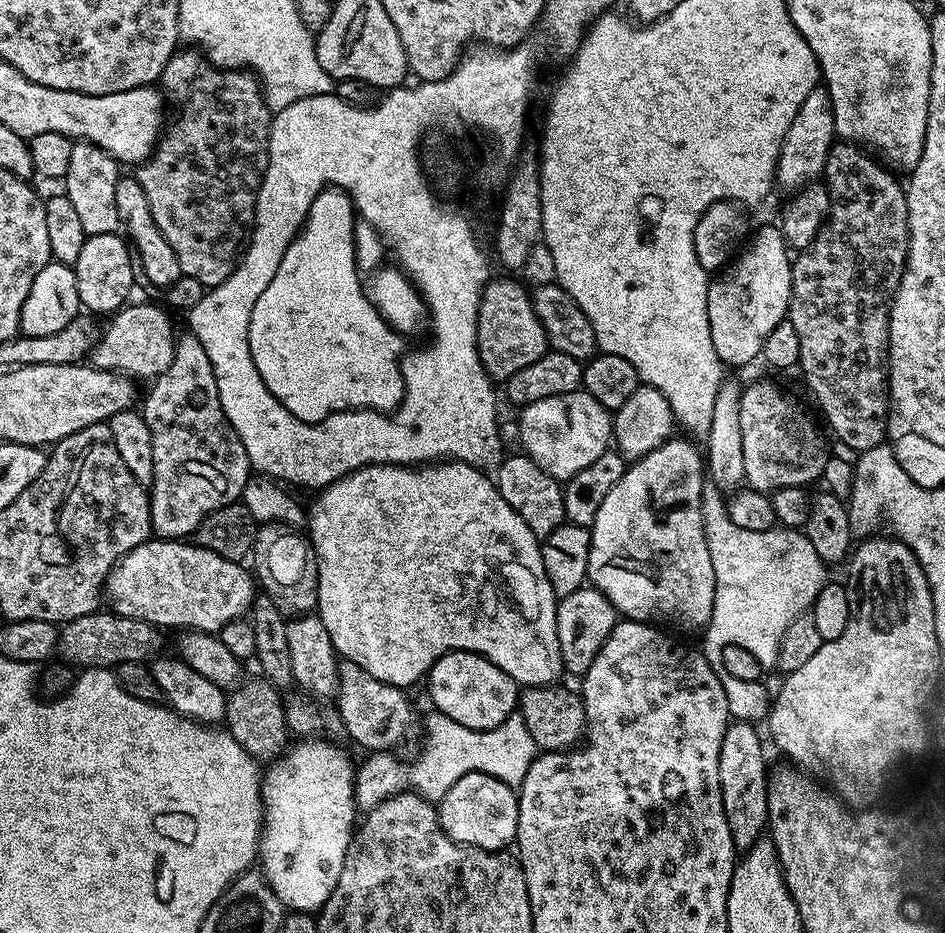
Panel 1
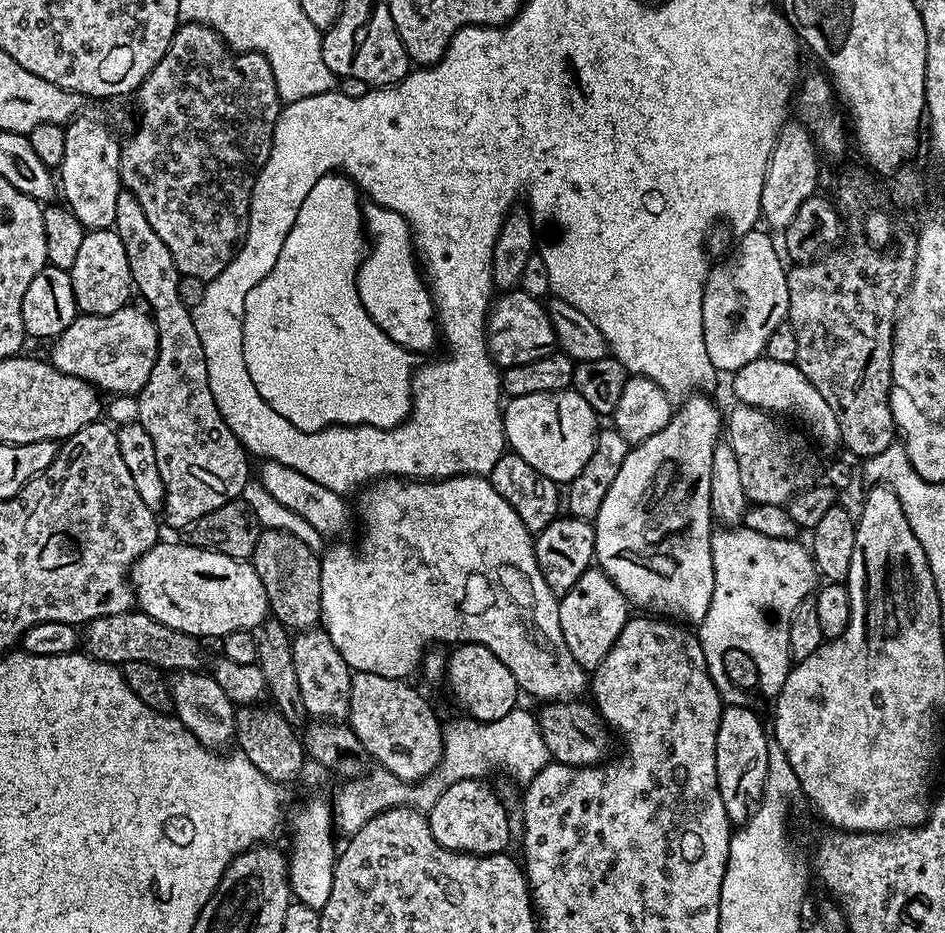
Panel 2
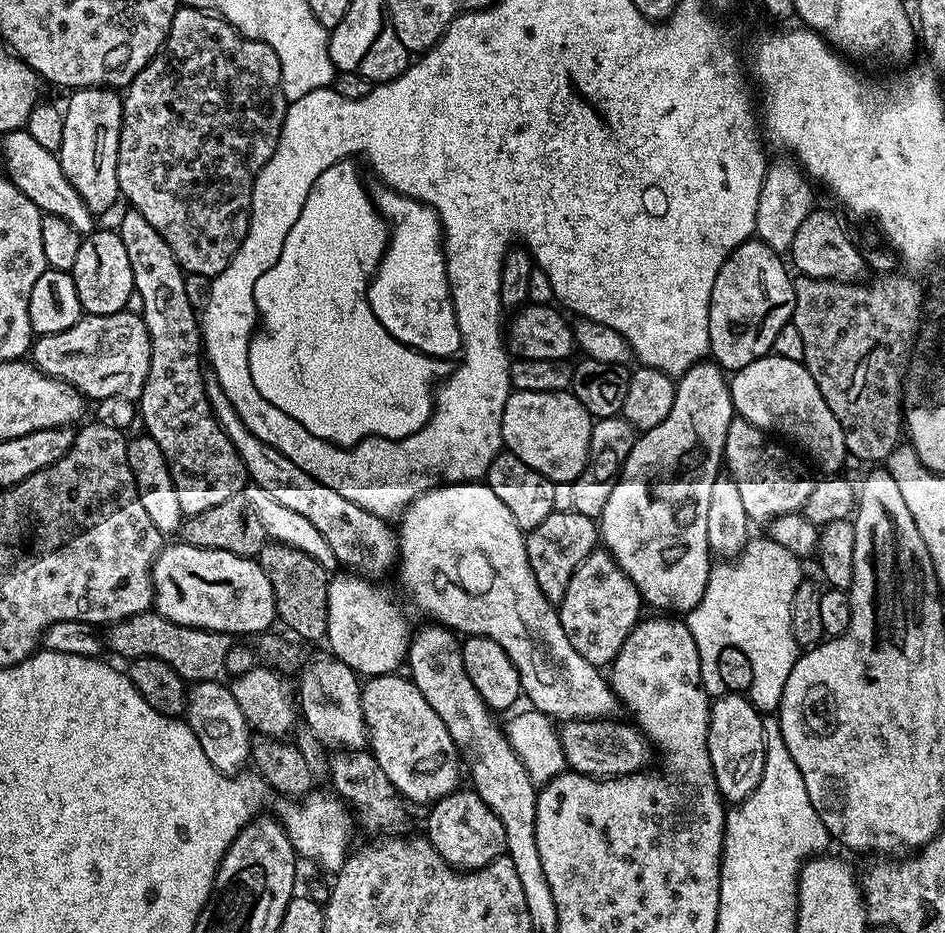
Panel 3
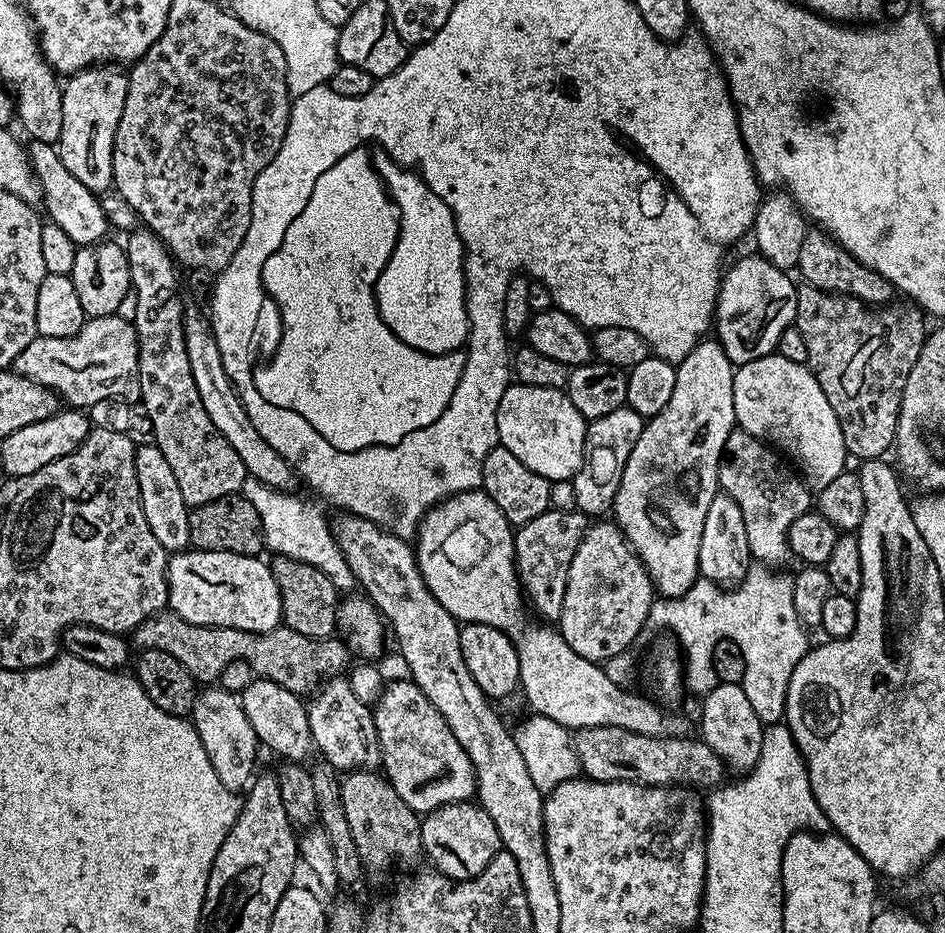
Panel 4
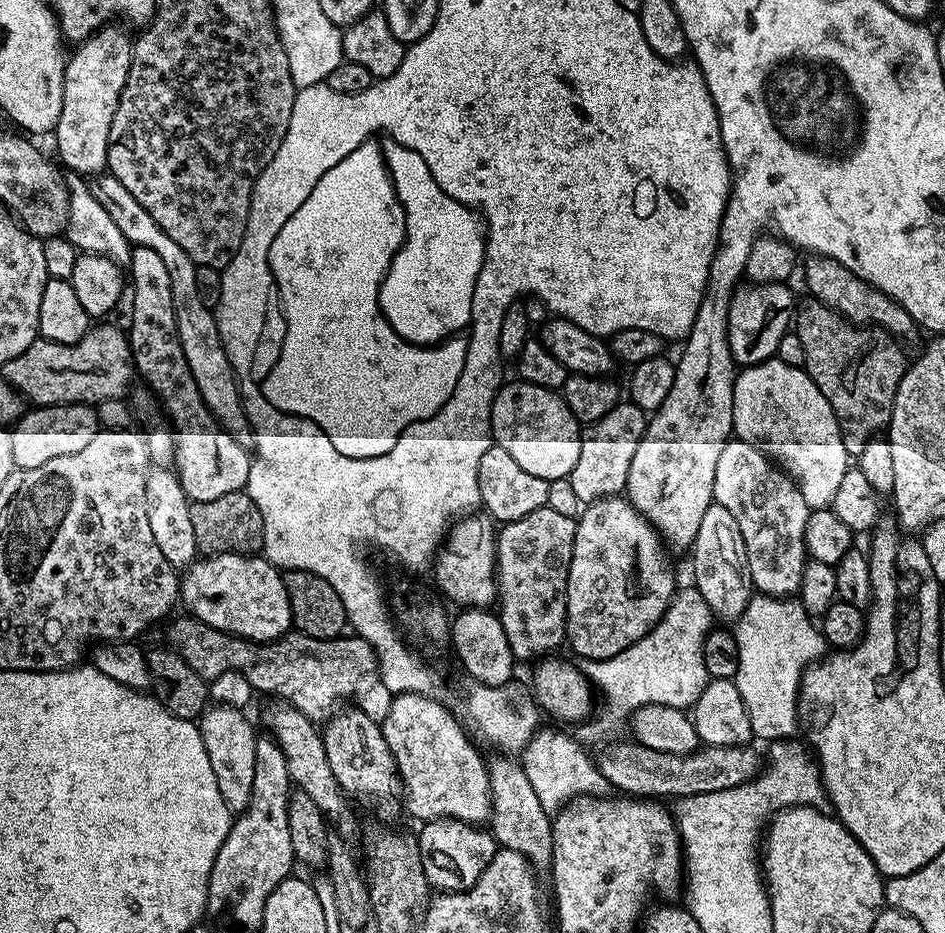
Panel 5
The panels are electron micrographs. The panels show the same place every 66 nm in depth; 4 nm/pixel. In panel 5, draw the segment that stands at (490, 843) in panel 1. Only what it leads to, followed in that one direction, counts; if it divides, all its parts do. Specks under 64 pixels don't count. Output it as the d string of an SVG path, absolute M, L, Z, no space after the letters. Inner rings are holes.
M430 820L421 828L424 829L419 830L418 837L422 867L431 887L440 892L465 892L470 886L474 886L486 870L486 866L490 866L498 847L495 836L487 827L467 824L461 820Z

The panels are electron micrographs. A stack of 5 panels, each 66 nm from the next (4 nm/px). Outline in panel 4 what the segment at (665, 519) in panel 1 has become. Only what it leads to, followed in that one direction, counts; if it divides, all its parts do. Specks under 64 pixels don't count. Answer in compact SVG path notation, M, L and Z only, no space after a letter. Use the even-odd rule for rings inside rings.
M705 338L700 340L690 354L676 365L676 381L674 382L674 394L670 394L670 402L662 406L662 410L657 416L651 417L645 423L642 434L638 442L634 442L634 450L630 450L630 458L626 462L626 470L622 470L622 482L618 486L618 494L614 498L610 509L614 517L614 523L617 528L624 534L628 545L632 551L639 556L640 561L644 564L644 569L648 572L648 577L652 580L652 587L661 597L675 598L686 594L697 583L700 576L700 563L698 562L698 550L702 546L702 530L706 526L706 510L710 510L710 502L718 494L718 485L720 483L720 462L724 455L726 438L737 427L736 415L734 414L734 378L732 377L734 366L730 358L726 358L726 350L722 350L720 341L715 338Z

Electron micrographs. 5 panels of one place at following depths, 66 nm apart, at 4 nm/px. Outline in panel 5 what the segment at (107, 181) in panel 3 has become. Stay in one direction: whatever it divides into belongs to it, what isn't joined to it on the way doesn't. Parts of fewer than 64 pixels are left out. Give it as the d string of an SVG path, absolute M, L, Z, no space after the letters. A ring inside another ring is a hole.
M101 26L75 45L76 53L67 57L64 65L64 93L62 114L54 133L56 152L72 174L85 178L95 177L108 167L108 139L110 122L114 122L114 110L118 110L120 91L126 86L126 78L132 61L134 40L120 28Z

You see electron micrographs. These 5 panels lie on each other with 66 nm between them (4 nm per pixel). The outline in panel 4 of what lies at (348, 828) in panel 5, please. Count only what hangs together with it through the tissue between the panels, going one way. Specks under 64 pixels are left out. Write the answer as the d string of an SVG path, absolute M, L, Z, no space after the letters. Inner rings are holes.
M253 678L250 686L239 693L240 705L250 718L250 726L254 726L254 734L261 745L264 744L272 752L284 756L288 762L304 762L314 752L308 710L305 701L297 693L286 690L286 686L278 686L278 682L270 682Z

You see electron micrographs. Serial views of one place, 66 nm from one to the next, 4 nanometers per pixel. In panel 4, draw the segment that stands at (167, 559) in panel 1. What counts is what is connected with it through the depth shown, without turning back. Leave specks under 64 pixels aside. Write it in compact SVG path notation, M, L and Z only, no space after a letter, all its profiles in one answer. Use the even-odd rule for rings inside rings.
M185 550L169 555L168 557L168 608L177 612L186 622L194 622L202 626L226 626L234 630L247 632L269 632L282 624L282 598L278 594L278 582L274 582L274 574L267 563L263 564L260 556L239 556L229 552L201 552L199 550Z

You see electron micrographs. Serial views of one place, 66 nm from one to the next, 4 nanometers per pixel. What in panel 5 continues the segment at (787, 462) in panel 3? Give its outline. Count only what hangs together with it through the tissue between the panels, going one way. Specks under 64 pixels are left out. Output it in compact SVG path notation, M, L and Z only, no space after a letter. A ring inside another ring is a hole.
M730 438L718 454L718 466L714 469L715 503L726 506L738 521L742 530L742 542L748 551L748 569L752 586L765 596L791 597L799 593L806 553L804 534L809 506L792 477L769 460L750 442Z

